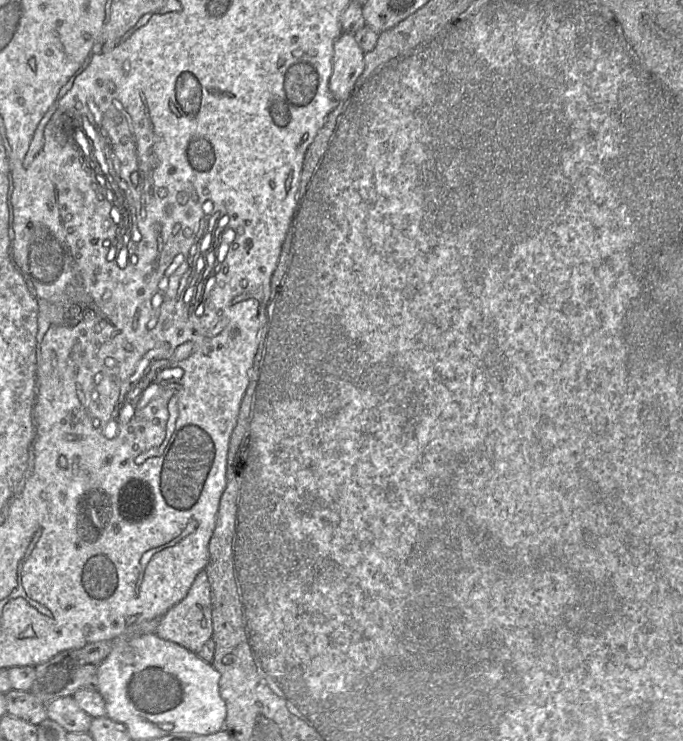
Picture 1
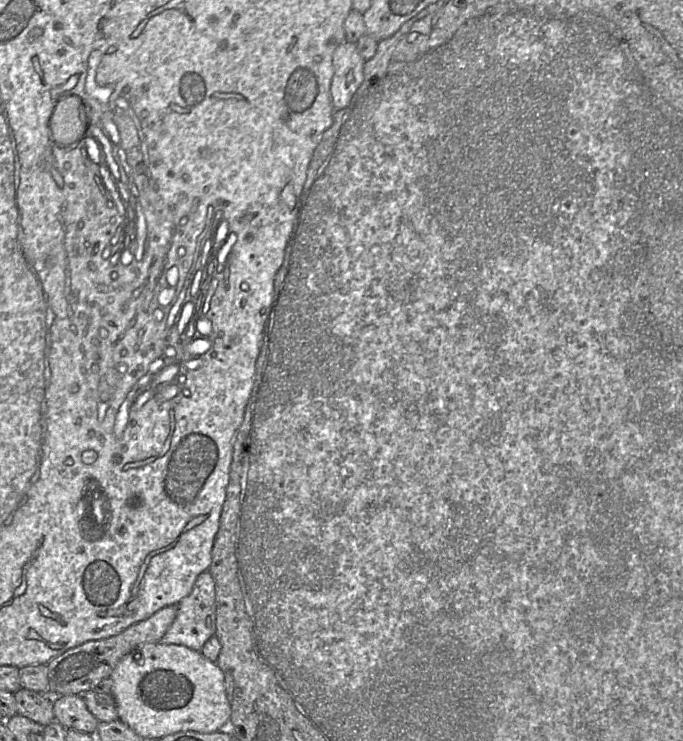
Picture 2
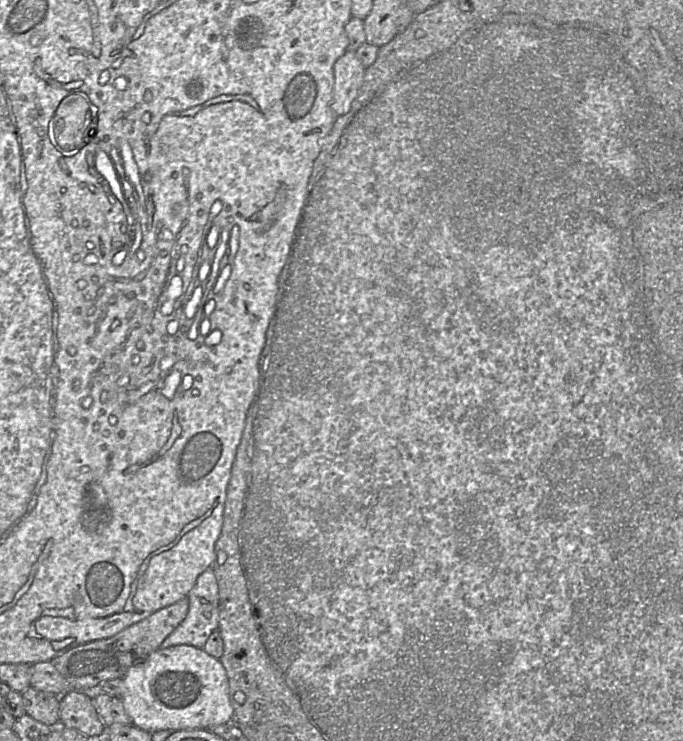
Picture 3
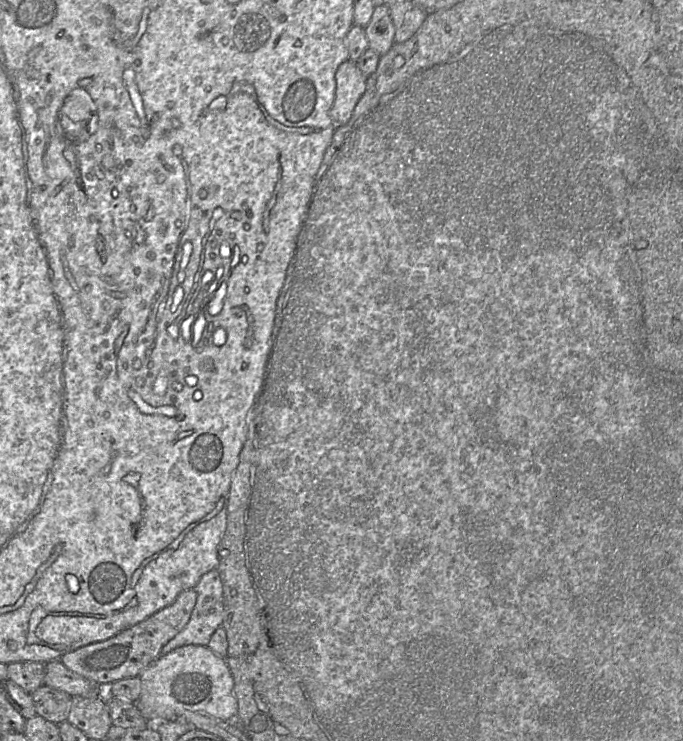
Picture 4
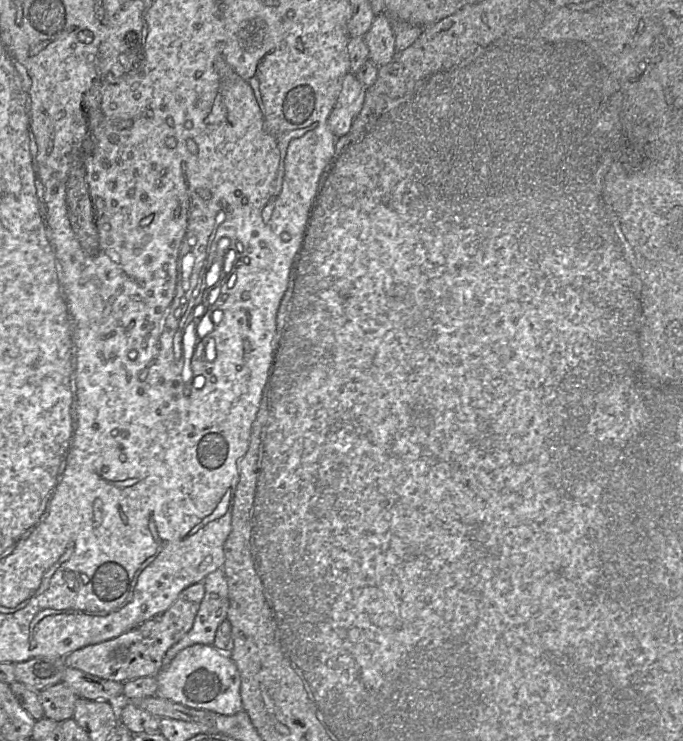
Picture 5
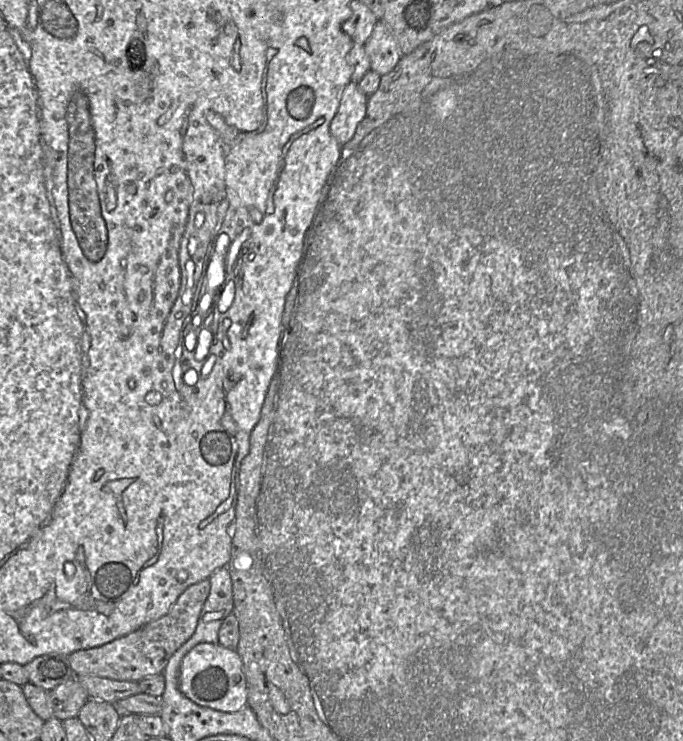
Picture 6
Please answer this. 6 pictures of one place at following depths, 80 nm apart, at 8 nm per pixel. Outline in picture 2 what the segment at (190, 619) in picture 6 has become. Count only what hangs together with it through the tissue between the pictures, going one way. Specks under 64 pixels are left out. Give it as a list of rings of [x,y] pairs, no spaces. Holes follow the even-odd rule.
[[[176,604],[166,606],[152,616],[132,624],[123,632],[101,640],[91,640],[71,648],[53,658],[47,664],[48,695],[60,697],[64,695],[82,695],[92,690],[104,678],[111,676],[119,661],[127,654],[140,655],[139,645],[156,643],[161,640],[173,623],[178,611]]]

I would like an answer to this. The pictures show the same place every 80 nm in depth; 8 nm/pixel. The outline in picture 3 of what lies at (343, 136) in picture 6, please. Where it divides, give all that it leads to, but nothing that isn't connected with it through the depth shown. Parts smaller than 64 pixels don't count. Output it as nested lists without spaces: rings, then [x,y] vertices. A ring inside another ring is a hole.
[[[347,50],[334,65],[334,86],[331,108],[336,117],[348,113],[364,80],[365,67],[356,51]]]

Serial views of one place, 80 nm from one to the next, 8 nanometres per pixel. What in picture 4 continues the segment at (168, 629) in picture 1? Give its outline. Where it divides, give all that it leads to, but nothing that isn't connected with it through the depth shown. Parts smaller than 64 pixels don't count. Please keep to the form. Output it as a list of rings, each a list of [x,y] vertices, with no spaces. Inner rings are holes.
[[[216,569],[205,573],[195,586],[196,604],[186,626],[161,650],[167,654],[184,645],[207,646],[224,618],[223,585]]]

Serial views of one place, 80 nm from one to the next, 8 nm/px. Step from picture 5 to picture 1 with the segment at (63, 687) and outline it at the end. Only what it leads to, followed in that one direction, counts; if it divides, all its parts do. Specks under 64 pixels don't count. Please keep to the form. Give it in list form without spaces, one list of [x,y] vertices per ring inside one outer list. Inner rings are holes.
[[[11,689],[5,693],[7,714],[38,725],[48,718],[47,704],[30,691]]]

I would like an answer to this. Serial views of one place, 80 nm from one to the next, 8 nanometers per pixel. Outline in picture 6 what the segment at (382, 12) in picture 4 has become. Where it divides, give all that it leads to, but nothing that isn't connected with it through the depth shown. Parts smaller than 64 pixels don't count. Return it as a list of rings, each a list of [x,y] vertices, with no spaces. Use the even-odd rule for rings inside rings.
[[[383,20],[377,21],[364,47],[370,60],[370,70],[380,76],[391,72],[402,56],[396,39]]]

